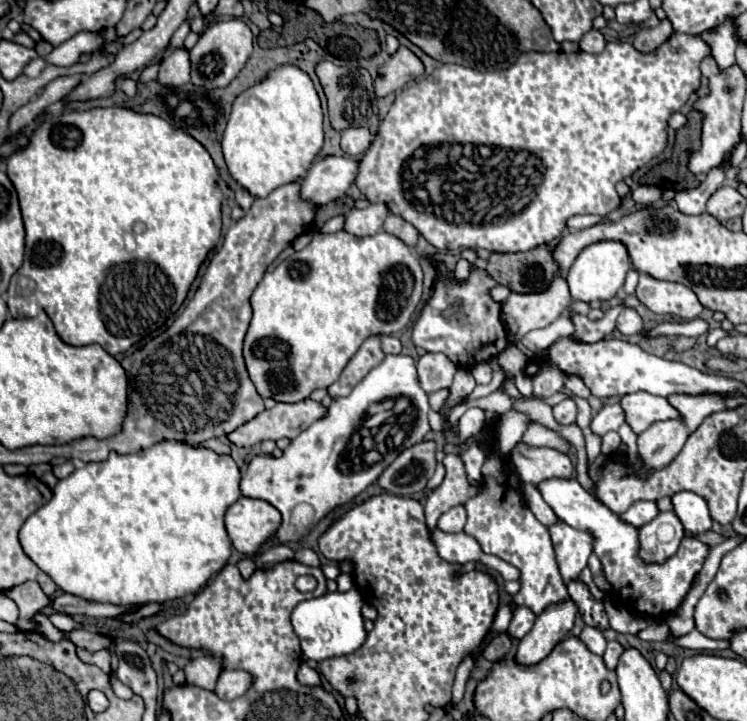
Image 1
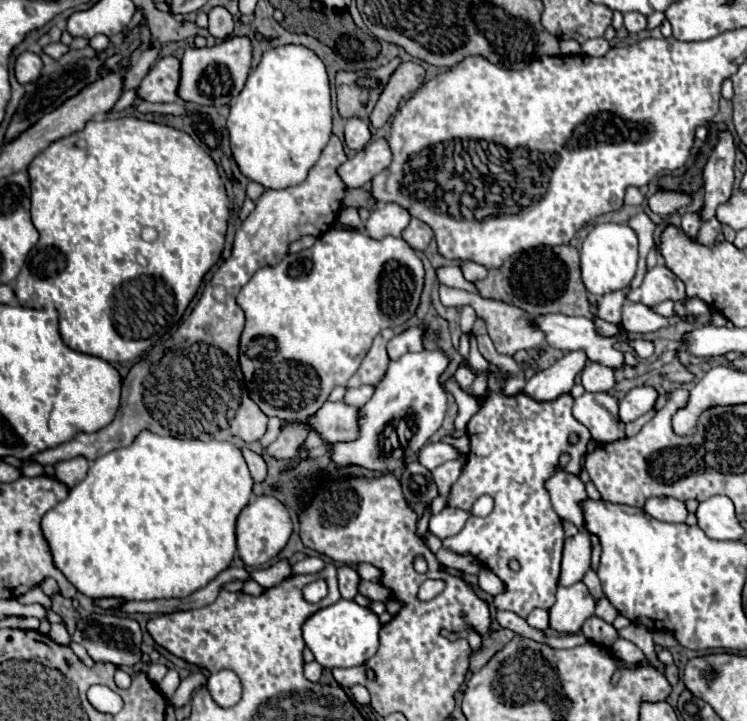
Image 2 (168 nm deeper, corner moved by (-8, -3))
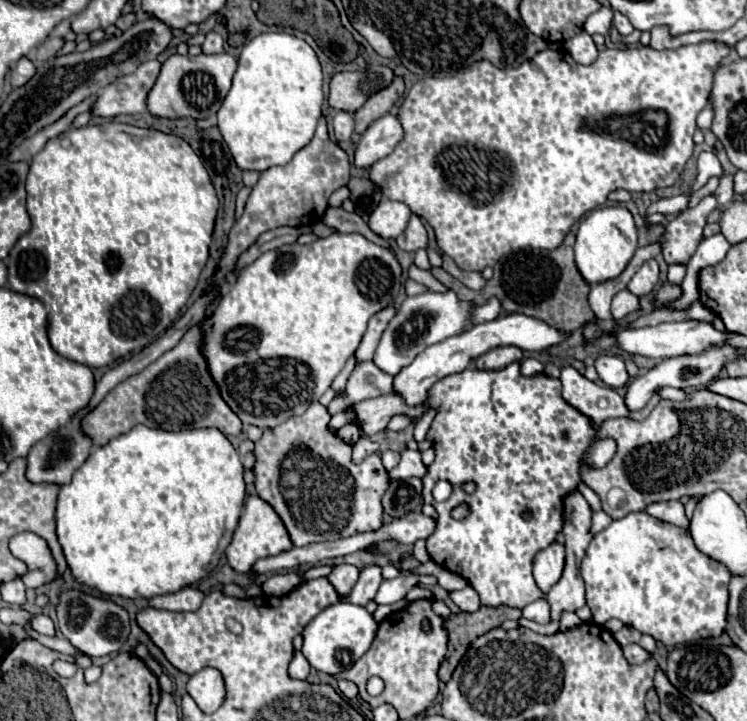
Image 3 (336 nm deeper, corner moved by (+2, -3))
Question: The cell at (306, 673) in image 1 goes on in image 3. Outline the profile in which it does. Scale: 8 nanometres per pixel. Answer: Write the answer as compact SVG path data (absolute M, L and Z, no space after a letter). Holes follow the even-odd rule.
M296 652L290 666L288 666L288 674L290 678L296 678L296 680L306 680L308 678L308 672L310 672L310 664L308 660L304 658L302 652Z

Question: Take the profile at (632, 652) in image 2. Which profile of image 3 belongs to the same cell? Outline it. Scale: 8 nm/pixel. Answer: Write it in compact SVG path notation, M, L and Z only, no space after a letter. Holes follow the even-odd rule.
M628 644L624 646L624 658L628 660L628 664L642 664L652 656L640 644Z

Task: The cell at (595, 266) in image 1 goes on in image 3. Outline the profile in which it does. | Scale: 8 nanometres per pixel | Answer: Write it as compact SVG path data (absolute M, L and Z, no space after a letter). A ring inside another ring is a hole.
M602 206L588 212L580 220L574 244L576 266L580 274L586 278L586 282L600 284L616 278L630 262L636 248L638 248L638 230L630 210L624 206Z

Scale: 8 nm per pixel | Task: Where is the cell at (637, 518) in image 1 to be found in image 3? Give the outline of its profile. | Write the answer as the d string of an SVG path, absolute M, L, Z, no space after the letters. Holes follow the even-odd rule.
M678 500L650 504L650 506L646 508L646 512L648 512L650 516L662 520L662 522L670 522L670 524L688 528L688 518L686 518L686 514L684 514L684 506L682 506L682 502L678 502Z

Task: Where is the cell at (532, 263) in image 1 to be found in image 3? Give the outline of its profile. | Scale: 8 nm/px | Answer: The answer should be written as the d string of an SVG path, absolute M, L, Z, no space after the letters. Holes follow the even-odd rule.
M572 232L564 238L564 244L558 250L520 250L502 258L500 262L506 262L506 264L500 270L496 268L496 274L490 278L490 282L478 292L468 290L462 282L458 282L454 276L444 272L442 268L432 268L432 274L444 286L448 286L450 290L458 290L458 294L466 294L466 298L474 298L474 302L484 304L488 296L498 296L504 310L520 312L520 314L550 322L550 326L556 328L558 332L572 334L582 324L594 320L594 312L588 306L590 284L582 278L582 274L578 272L574 264L574 234Z

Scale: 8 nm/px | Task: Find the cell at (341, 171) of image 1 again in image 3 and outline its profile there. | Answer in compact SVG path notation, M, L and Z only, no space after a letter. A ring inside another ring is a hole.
M390 112L384 114L362 134L356 146L356 166L360 168L372 166L374 162L378 162L378 158L388 156L402 138L404 130L398 116Z

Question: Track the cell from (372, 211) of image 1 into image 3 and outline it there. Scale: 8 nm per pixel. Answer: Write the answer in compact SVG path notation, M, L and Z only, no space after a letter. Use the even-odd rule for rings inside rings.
M382 198L376 210L372 212L368 226L382 238L392 240L406 230L410 216L412 210L404 202L392 202L388 198Z

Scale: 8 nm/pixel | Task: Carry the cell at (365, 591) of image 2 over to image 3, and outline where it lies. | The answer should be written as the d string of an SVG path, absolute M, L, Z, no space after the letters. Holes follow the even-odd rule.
M418 574L398 576L398 578L392 578L392 580L384 580L380 584L380 592L376 594L376 602L380 602L380 604L394 604L394 602L402 600L408 594L408 590L412 590L418 584L429 587L437 583L434 576Z

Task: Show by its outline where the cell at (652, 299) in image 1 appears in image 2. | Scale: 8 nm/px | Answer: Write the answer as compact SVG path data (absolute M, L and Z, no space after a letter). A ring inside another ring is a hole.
M656 266L644 276L642 286L628 294L628 300L642 302L646 306L656 306L664 300L678 302L686 300L686 288L684 282L674 276L666 266Z

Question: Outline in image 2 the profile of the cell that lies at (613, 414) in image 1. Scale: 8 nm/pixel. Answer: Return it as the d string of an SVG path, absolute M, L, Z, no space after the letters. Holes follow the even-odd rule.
M640 386L640 388L634 388L630 390L624 400L620 402L620 420L624 424L636 420L638 416L646 414L648 410L652 410L654 402L656 402L656 390L654 388L646 388L646 386Z

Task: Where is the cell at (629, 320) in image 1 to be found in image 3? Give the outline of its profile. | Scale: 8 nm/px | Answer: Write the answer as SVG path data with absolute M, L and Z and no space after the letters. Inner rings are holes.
M620 290L614 298L612 298L612 316L618 320L618 318L624 318L626 314L634 312L638 308L638 296L634 296L630 290Z

